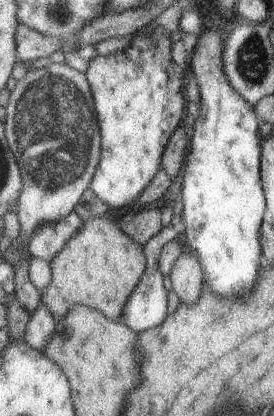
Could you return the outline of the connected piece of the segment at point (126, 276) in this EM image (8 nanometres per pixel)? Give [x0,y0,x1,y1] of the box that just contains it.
[41,214,147,321]

